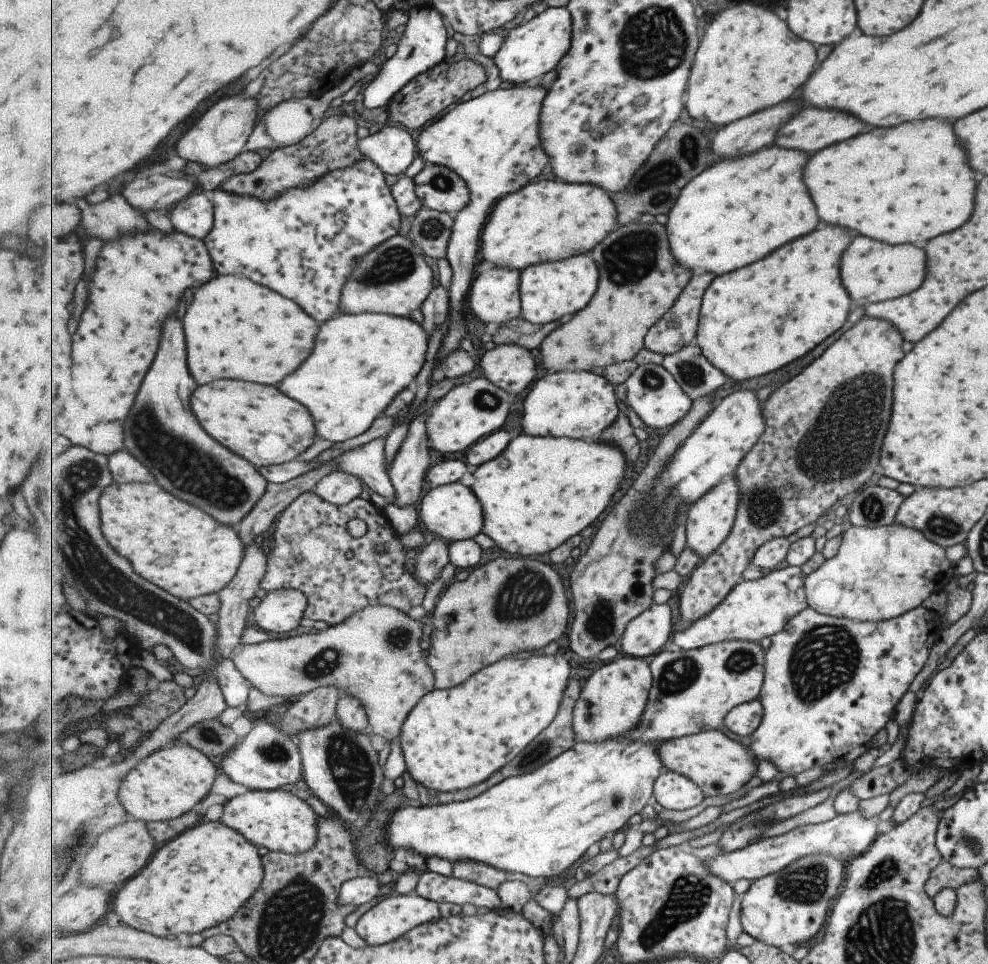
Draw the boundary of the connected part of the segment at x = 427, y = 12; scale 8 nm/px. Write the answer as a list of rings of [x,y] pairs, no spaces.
[[[427,7],[413,8],[413,11],[409,12],[409,20],[405,25],[406,29],[397,44],[397,51],[386,60],[377,78],[369,83],[362,93],[364,106],[371,110],[387,106],[409,82],[445,61],[449,36],[447,36],[445,18],[441,16],[439,10]]]

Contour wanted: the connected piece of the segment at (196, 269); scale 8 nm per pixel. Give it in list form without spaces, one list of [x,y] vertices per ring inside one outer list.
[[[151,228],[147,232],[141,232],[141,234],[129,234],[125,236],[123,240],[119,242],[113,242],[113,244],[107,244],[101,252],[101,258],[99,258],[99,272],[93,274],[93,284],[91,284],[91,298],[89,298],[89,308],[83,312],[83,318],[81,318],[81,324],[79,324],[79,330],[75,334],[75,348],[73,348],[73,392],[69,396],[69,400],[65,401],[63,416],[61,416],[61,434],[66,444],[75,444],[81,445],[85,448],[89,448],[93,452],[110,456],[116,452],[122,451],[125,449],[125,429],[123,428],[126,423],[125,420],[129,418],[131,414],[131,408],[135,406],[135,400],[137,400],[137,394],[141,390],[141,384],[155,360],[155,354],[159,350],[159,342],[161,342],[161,326],[165,322],[165,318],[169,318],[173,312],[177,312],[177,306],[179,306],[179,300],[181,296],[185,294],[185,290],[190,288],[201,288],[203,284],[211,282],[213,277],[214,262],[212,256],[207,248],[205,239],[193,238],[193,236],[187,236],[179,230],[173,229],[173,232],[170,234],[165,234],[161,230],[156,228]]]

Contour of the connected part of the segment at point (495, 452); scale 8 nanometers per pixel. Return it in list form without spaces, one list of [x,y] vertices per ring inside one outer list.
[[[499,429],[475,443],[468,451],[466,460],[472,469],[480,467],[490,460],[495,460],[499,455],[503,455],[511,442],[511,434],[507,430]]]

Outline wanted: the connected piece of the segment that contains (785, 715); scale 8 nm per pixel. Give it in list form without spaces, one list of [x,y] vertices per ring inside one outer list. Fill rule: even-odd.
[[[923,606],[877,622],[831,617],[809,607],[797,614],[785,630],[773,637],[766,651],[765,682],[760,694],[764,719],[750,736],[754,756],[773,762],[779,771],[793,776],[815,766],[833,771],[851,765],[872,747],[873,735],[893,719],[897,702],[927,662],[933,644],[939,640],[941,620],[941,616]]]

